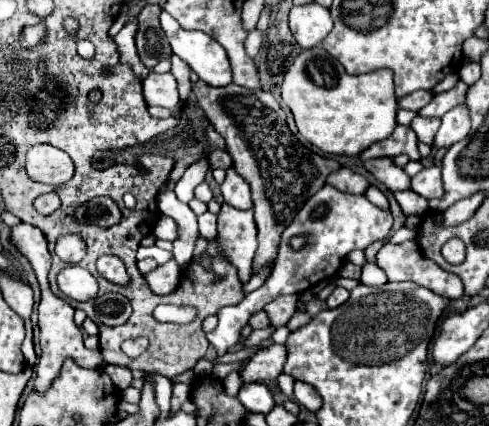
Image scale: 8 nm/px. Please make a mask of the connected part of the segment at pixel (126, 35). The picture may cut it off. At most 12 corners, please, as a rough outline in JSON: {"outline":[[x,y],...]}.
{"outline":[[136,20],[114,36],[120,62],[130,64],[138,78],[146,78],[148,70],[134,48]]}

